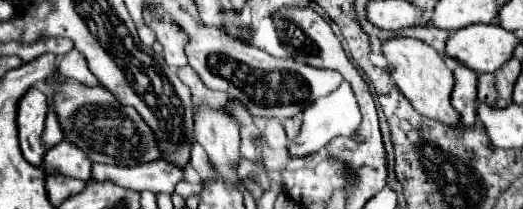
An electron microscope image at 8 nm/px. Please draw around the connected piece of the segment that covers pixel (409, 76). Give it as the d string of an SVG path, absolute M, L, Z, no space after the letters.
M390 37L390 39L384 39L382 53L388 59L390 75L394 83L398 85L398 89L406 95L406 99L412 103L412 107L418 113L452 127L460 125L458 113L450 105L454 77L452 77L452 71L446 67L444 57L436 49L432 49L430 45L414 37Z

